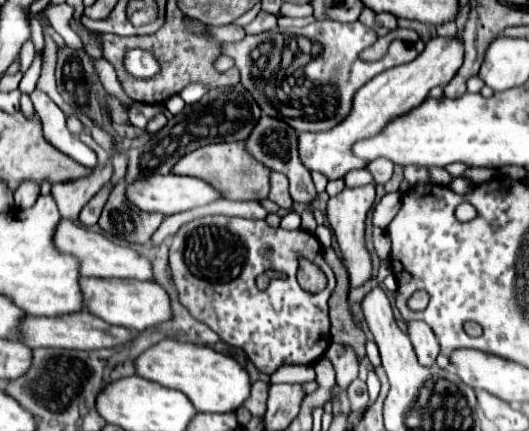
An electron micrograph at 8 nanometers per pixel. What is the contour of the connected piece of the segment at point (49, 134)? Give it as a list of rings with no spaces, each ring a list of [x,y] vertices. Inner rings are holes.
[[[36,88],[36,92],[32,92],[30,98],[42,120],[42,132],[44,132],[44,138],[48,140],[48,144],[52,144],[56,150],[70,156],[78,164],[82,164],[86,168],[94,168],[96,154],[86,144],[82,144],[74,134],[68,132],[64,112],[42,90]]]

